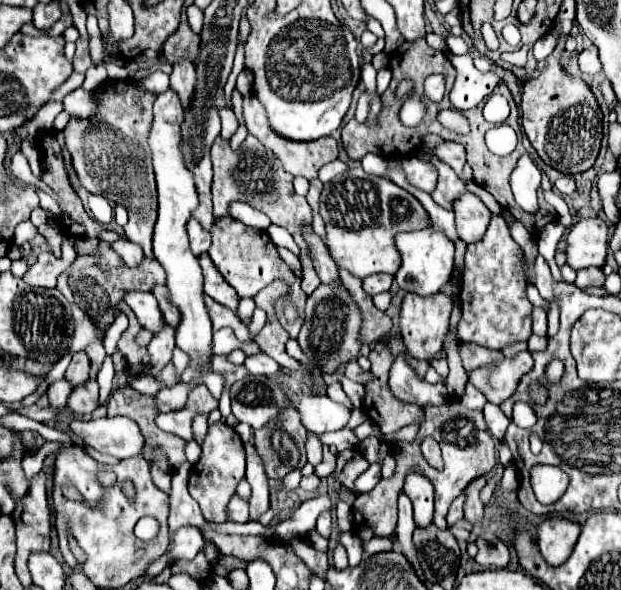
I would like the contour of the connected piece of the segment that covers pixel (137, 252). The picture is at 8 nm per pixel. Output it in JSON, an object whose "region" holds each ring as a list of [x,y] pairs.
{"region":[[[117,239],[117,241],[111,243],[111,247],[125,261],[125,265],[129,265],[129,267],[135,267],[135,263],[139,259],[143,259],[143,249],[139,245],[127,241],[127,239]]]}

